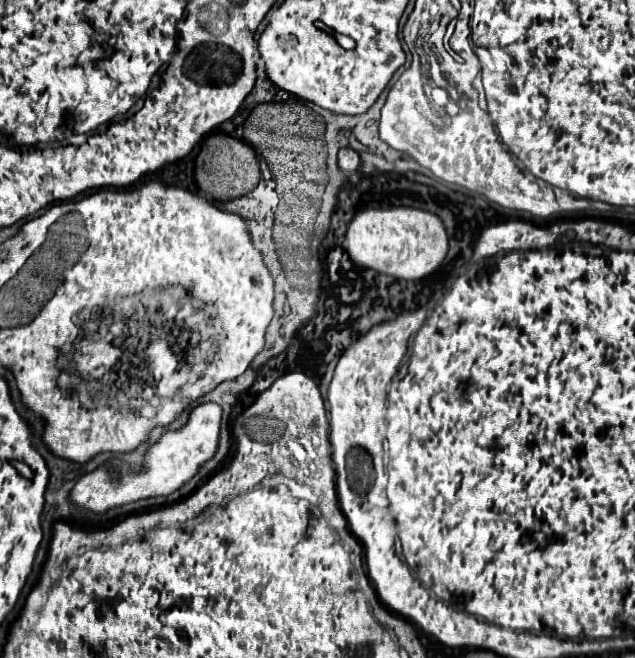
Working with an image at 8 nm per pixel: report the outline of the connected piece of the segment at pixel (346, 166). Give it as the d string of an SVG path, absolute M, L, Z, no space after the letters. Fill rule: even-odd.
M341 148L339 150L339 168L341 170L357 170L359 160L361 158L353 148Z

